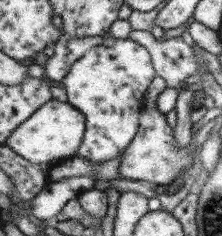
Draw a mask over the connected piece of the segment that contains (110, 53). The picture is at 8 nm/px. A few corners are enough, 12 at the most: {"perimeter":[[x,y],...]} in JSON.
{"perimeter":[[107,38],[62,82],[86,120],[76,156],[118,158],[139,130],[149,49]]}

